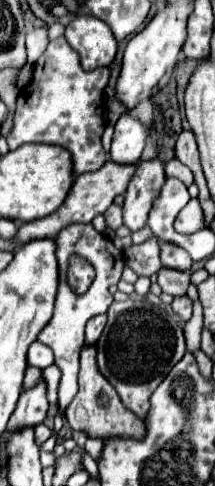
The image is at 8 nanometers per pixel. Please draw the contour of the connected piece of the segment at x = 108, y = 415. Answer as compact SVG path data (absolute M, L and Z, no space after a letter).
M86 344L80 352L80 372L78 372L78 394L66 408L66 420L72 426L72 430L84 430L88 436L96 438L108 438L108 436L144 436L144 422L128 412L124 404L120 404L120 396L116 396L116 390L100 376L100 370L96 368L96 348L92 344Z

